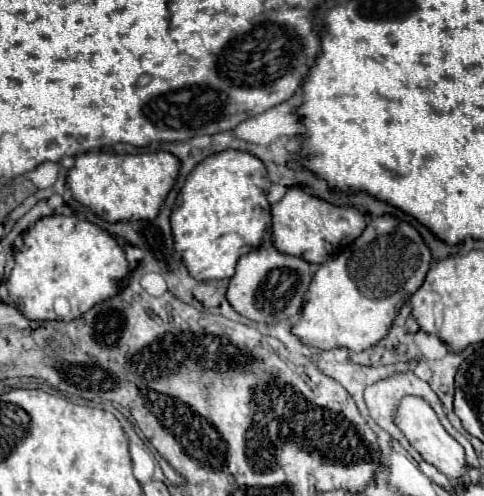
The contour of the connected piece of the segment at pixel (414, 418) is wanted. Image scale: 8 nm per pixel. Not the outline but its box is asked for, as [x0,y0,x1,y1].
[394,396,466,478]

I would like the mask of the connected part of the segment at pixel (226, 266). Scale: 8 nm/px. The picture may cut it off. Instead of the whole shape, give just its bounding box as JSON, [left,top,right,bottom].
[172,150,270,278]

